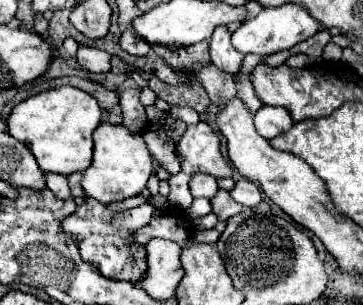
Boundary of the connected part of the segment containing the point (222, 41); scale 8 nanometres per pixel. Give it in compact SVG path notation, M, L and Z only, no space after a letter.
M218 26L214 30L212 40L210 40L210 58L224 72L228 72L228 74L236 74L238 72L244 54L240 54L238 50L232 48L230 32L226 30L226 26Z

